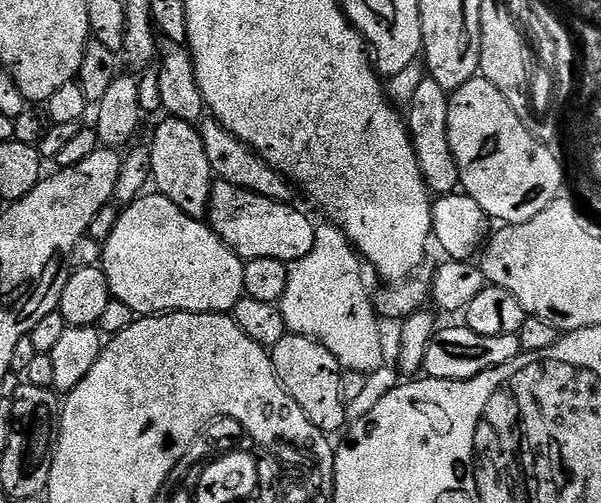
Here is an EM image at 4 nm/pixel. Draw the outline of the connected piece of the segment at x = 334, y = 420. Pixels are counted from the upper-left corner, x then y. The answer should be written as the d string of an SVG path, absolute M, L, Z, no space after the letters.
M290 333L285 334L277 346L271 347L270 353L272 367L282 388L290 400L294 400L294 404L306 412L306 420L310 420L310 424L314 424L314 428L323 434L335 436L340 429L341 433L348 422L348 412L342 396L338 396L338 380L342 373L338 360L334 360L334 356L330 356L322 344Z

